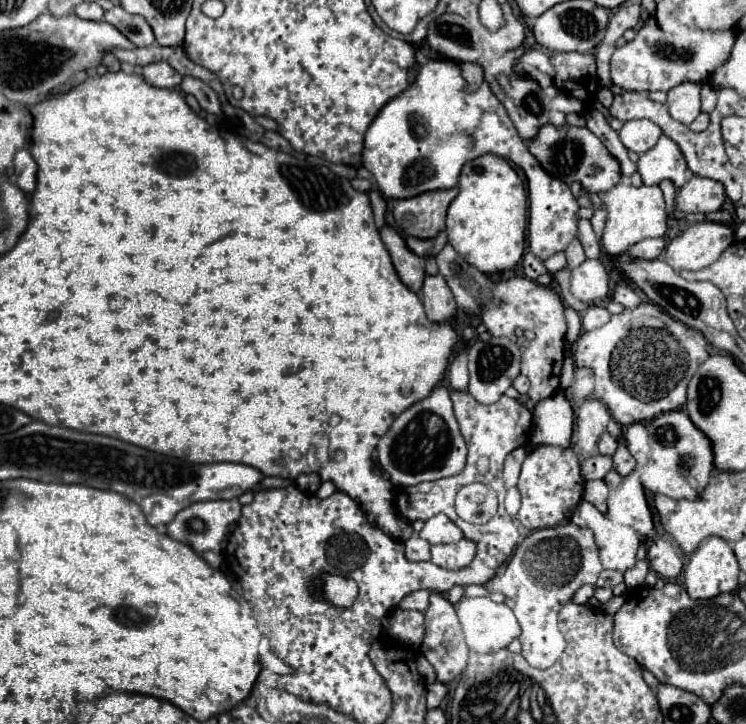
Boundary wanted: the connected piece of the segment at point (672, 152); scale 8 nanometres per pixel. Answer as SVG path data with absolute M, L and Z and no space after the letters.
M665 134L659 138L659 142L649 152L641 154L637 162L637 170L643 178L643 184L647 186L659 184L661 180L669 178L673 180L675 188L681 188L687 180L685 168L687 168L687 162L683 158L683 152Z

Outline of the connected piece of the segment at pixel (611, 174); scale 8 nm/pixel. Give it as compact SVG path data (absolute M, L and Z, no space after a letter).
M547 124L529 144L529 150L551 176L557 176L565 184L573 184L573 180L579 180L583 184L583 190L587 192L607 192L621 180L621 168L617 158L613 158L603 142L587 128L573 128L569 124Z

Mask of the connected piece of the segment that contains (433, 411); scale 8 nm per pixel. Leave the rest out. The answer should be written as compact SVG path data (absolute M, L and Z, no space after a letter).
M437 386L431 396L399 414L387 434L379 440L377 452L379 464L389 474L389 480L399 486L413 486L425 480L439 480L459 474L465 466L467 446L453 414L449 390L445 386Z

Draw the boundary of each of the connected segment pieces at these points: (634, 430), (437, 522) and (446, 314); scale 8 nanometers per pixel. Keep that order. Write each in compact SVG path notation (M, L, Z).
M635 422L625 428L625 440L631 454L637 454L637 462L647 462L647 454L651 452L649 440L647 440L647 428L643 422Z
M437 514L425 522L419 536L427 540L431 546L435 546L435 544L459 542L463 538L463 532L445 514Z
M427 274L421 288L421 300L429 320L445 322L457 314L457 304L453 300L451 288L441 274Z

